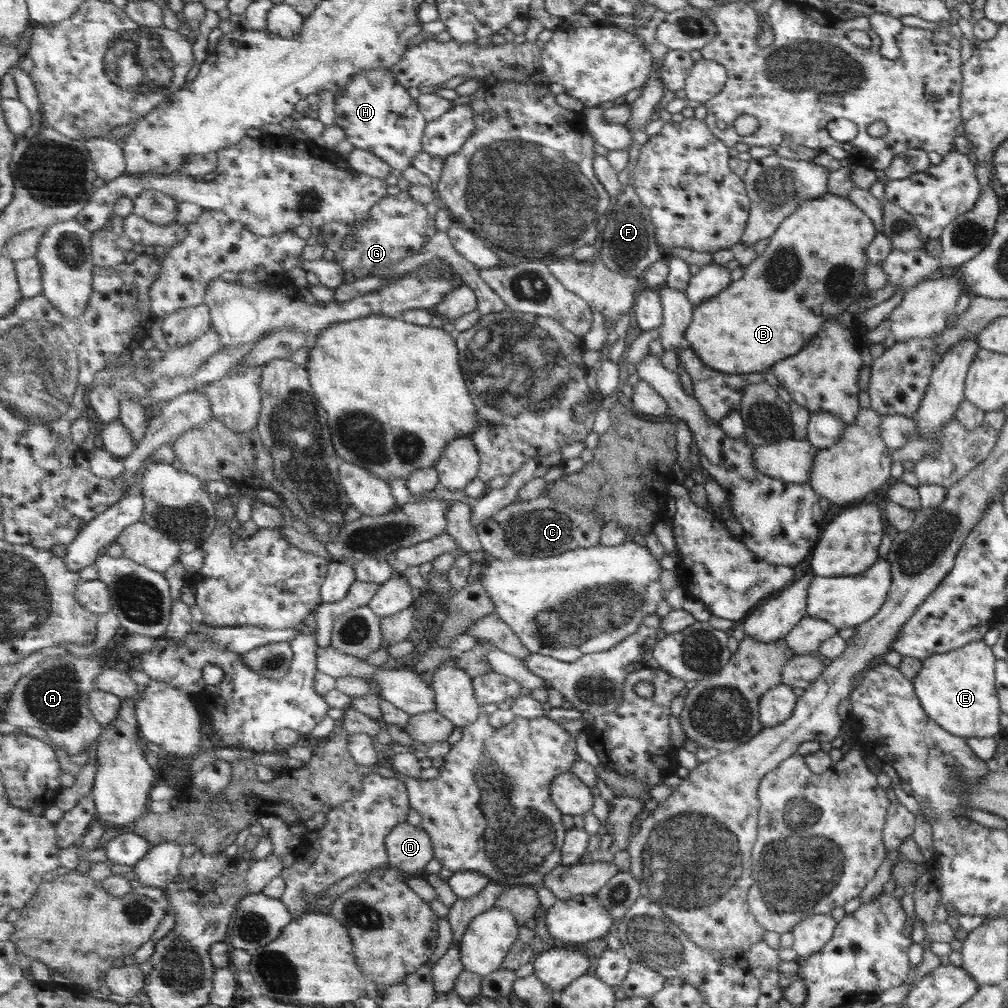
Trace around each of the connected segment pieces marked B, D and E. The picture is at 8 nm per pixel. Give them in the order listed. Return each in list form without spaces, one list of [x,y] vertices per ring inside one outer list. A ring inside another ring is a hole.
[[[825,193],[823,196],[818,196],[809,200],[802,201],[801,203],[798,204],[797,207],[795,207],[795,210],[789,216],[787,216],[787,218],[784,218],[777,225],[775,232],[773,232],[773,234],[769,237],[769,244],[765,248],[765,251],[761,252],[761,254],[757,254],[756,257],[753,258],[753,261],[751,261],[749,265],[745,266],[743,270],[744,274],[738,280],[731,281],[729,287],[726,290],[723,290],[721,293],[715,295],[713,298],[704,300],[701,304],[694,306],[694,317],[693,320],[691,321],[691,324],[688,326],[686,332],[686,338],[685,338],[686,344],[688,344],[691,348],[695,349],[695,352],[697,352],[700,357],[702,357],[703,364],[709,365],[712,369],[716,369],[719,372],[731,373],[732,375],[747,374],[749,372],[761,373],[766,368],[769,368],[772,364],[775,364],[775,362],[777,362],[778,360],[781,360],[786,356],[791,356],[792,354],[795,354],[806,343],[806,340],[813,337],[814,334],[821,328],[821,325],[824,323],[825,319],[839,318],[843,310],[851,310],[856,305],[857,300],[859,300],[859,298],[861,297],[862,291],[864,290],[867,291],[863,280],[865,265],[868,264],[867,258],[864,253],[864,248],[867,246],[868,242],[871,242],[871,239],[874,237],[874,234],[876,233],[876,230],[873,228],[873,225],[871,223],[872,222],[869,220],[869,218],[859,208],[857,208],[857,206],[853,205],[853,203],[849,201],[849,199],[843,198],[842,196],[839,195],[832,195],[829,193]],[[783,290],[793,290],[793,292],[795,292],[793,296],[789,296],[791,300],[789,300],[789,298],[785,296],[785,292],[783,292]]]
[[[404,822],[386,838],[388,862],[395,868],[413,874],[423,870],[434,857],[434,844],[420,826]]]
[[[975,640],[961,648],[940,652],[922,660],[911,684],[923,712],[943,730],[961,739],[1000,734],[999,705],[994,689],[995,659],[990,646],[982,640]]]

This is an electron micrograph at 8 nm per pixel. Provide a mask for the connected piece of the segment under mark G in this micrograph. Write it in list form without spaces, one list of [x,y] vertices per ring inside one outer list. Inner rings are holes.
[[[409,190],[398,195],[385,196],[374,206],[370,219],[354,230],[354,249],[344,249],[344,242],[352,234],[352,228],[348,224],[335,221],[320,229],[326,245],[334,253],[334,262],[339,264],[344,272],[350,272],[357,279],[373,274],[388,275],[401,260],[418,255],[427,239],[436,232],[434,215],[429,214],[427,208],[410,195]]]

